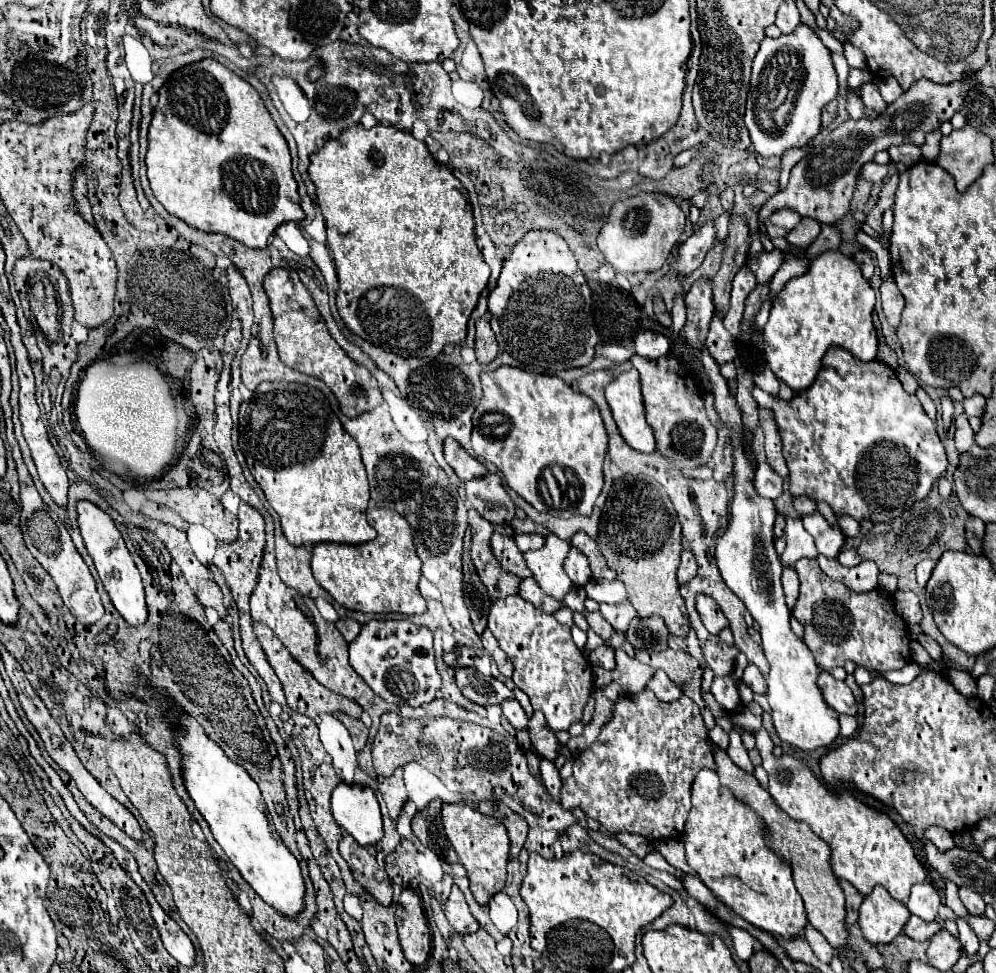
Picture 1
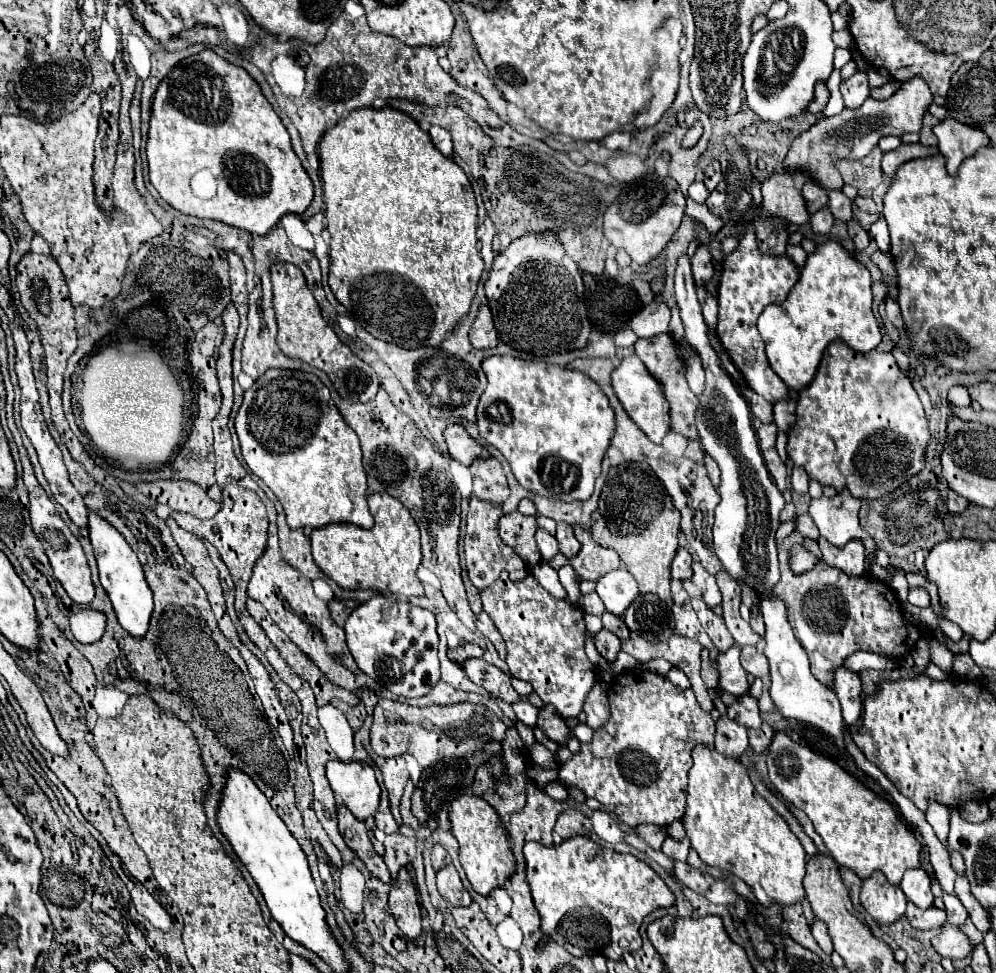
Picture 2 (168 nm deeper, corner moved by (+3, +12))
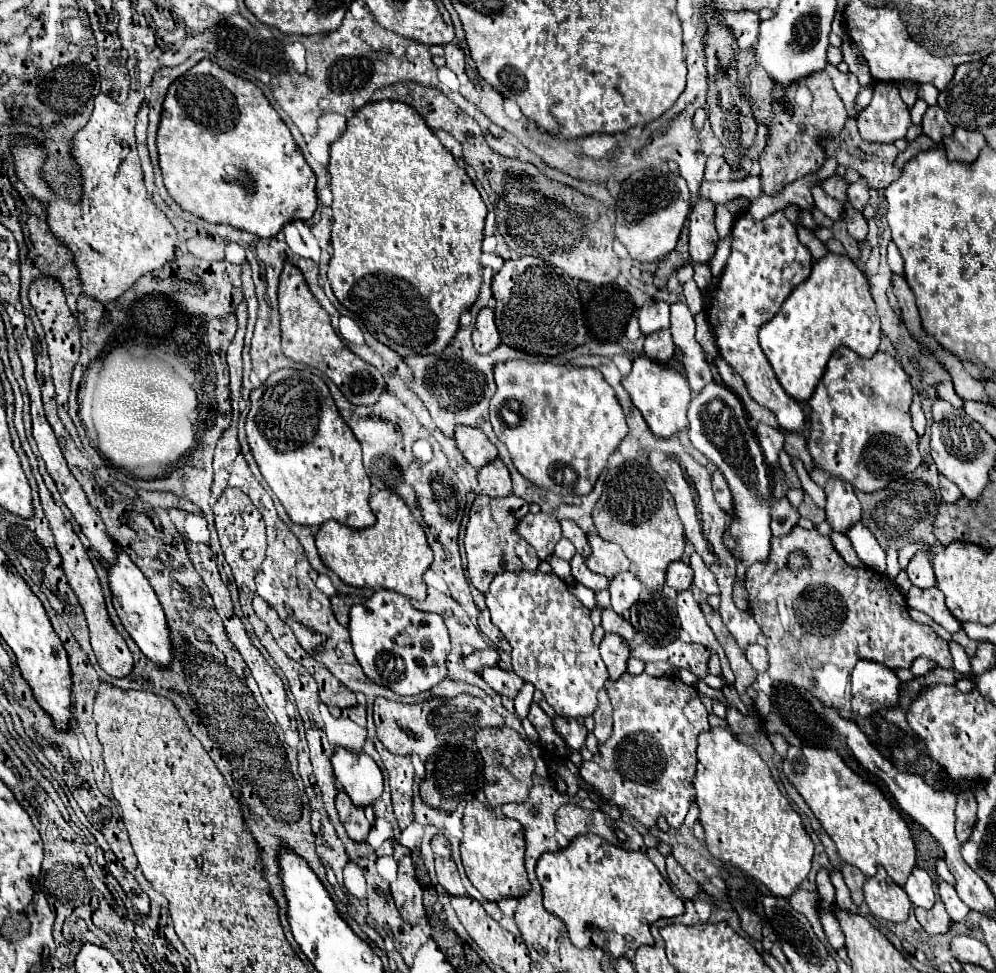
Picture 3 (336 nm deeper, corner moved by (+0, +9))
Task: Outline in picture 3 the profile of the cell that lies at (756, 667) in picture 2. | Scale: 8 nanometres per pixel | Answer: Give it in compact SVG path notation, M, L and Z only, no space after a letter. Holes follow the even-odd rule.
M758 643L748 645L748 649L746 649L746 659L748 659L748 663L750 663L758 673L762 673L762 671L768 669L768 653L766 653L766 649L760 647Z

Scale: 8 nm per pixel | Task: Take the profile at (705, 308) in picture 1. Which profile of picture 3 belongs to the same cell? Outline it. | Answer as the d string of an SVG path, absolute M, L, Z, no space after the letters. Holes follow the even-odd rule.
M700 199L690 217L690 259L694 263L708 263L716 251L716 241L714 203Z

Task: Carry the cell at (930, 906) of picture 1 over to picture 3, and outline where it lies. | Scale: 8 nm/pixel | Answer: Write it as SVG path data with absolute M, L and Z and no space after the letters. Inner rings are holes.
M916 867L916 869L910 873L910 877L908 877L906 885L904 885L904 891L908 893L910 901L912 901L916 907L932 909L934 903L936 903L934 883L932 883L930 875L928 875L924 869L920 869L920 867Z

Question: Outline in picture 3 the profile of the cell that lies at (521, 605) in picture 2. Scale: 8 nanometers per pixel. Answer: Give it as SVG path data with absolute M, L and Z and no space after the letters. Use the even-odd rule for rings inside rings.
M504 571L494 577L486 593L492 623L512 645L512 671L544 693L562 717L588 717L594 713L596 695L608 681L608 671L592 643L594 625L590 611L568 593L566 583L554 573Z

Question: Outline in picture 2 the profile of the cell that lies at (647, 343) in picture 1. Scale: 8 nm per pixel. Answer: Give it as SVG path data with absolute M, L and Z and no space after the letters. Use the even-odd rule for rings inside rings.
M653 300L645 308L641 308L633 318L631 318L631 328L639 338L653 338L657 334L667 332L669 326L669 308L663 302Z

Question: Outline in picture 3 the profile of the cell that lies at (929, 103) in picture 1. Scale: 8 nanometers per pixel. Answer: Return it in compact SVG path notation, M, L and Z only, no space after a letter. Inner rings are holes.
M876 83L874 97L870 105L858 113L856 125L860 137L870 143L894 143L896 139L904 139L912 127L910 107L898 95L896 85Z

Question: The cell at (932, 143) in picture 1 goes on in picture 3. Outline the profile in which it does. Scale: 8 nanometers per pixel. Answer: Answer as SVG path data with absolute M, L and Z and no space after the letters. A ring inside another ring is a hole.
M934 105L934 107L928 107L928 111L924 113L924 119L922 119L922 133L926 137L930 137L932 141L940 143L944 137L952 135L952 125L948 123L944 111Z

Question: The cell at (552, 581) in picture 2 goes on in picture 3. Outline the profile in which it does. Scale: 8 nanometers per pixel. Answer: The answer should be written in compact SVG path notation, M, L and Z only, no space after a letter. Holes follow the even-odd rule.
M572 583L572 585L568 585L568 591L572 591L572 595L576 595L576 599L584 605L584 607L588 607L588 609L594 609L596 607L596 601L594 601L594 591L592 589L588 589L588 587L584 587L584 585L580 585L580 583Z

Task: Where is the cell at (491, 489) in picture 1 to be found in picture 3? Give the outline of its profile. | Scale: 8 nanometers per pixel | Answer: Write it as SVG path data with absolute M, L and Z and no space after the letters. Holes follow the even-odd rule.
M500 459L484 465L478 471L478 485L480 485L480 493L490 497L506 497L512 493L510 473Z

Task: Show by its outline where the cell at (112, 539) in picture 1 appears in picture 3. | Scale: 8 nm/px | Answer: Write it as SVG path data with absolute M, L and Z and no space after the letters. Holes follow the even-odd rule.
M114 547L116 551L116 563L108 567L108 581L110 581L110 591L112 591L112 603L114 609L128 631L128 635L134 639L134 643L140 647L140 651L154 663L158 665L168 665L172 659L172 645L168 637L168 627L166 627L166 615L160 607L160 601L150 587L148 579L144 573L132 563L132 559L122 551L122 547Z

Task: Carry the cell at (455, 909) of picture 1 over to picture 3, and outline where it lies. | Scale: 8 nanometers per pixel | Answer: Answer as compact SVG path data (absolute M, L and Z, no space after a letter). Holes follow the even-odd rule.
M436 857L436 877L448 895L456 895L456 897L466 895L466 889L460 881L460 875L458 875L458 867L452 859Z

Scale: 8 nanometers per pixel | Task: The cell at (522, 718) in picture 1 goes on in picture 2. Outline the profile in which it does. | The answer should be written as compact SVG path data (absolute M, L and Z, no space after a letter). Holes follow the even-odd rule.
M517 702L517 704L513 704L513 710L515 710L517 718L519 718L525 726L535 728L535 724L537 724L537 712L539 712L535 706L531 706L529 702Z

